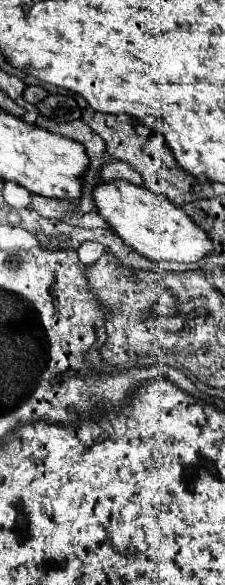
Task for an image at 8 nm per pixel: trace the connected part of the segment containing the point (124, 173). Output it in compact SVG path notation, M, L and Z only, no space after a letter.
M110 160L102 166L102 172L100 172L100 178L102 182L116 182L116 180L126 180L134 186L144 186L144 180L142 176L132 168L128 166L126 162L120 162L120 160Z

